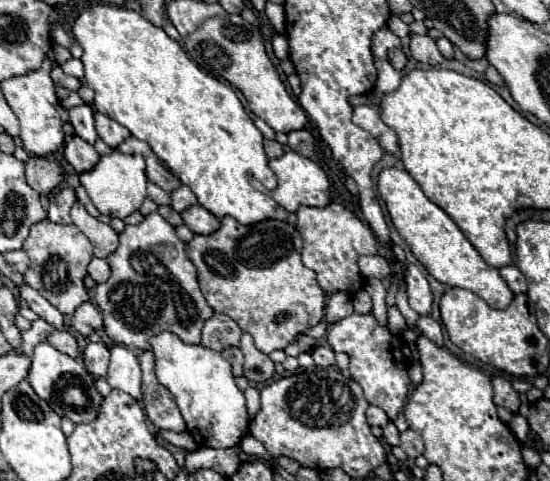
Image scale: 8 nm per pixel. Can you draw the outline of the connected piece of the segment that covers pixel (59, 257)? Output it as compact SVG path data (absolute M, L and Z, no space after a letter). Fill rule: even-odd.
M46 219L30 227L30 235L22 249L30 257L30 269L24 275L24 283L42 293L42 297L46 297L60 313L72 315L74 309L88 299L84 277L92 259L90 239L74 225L56 225Z

